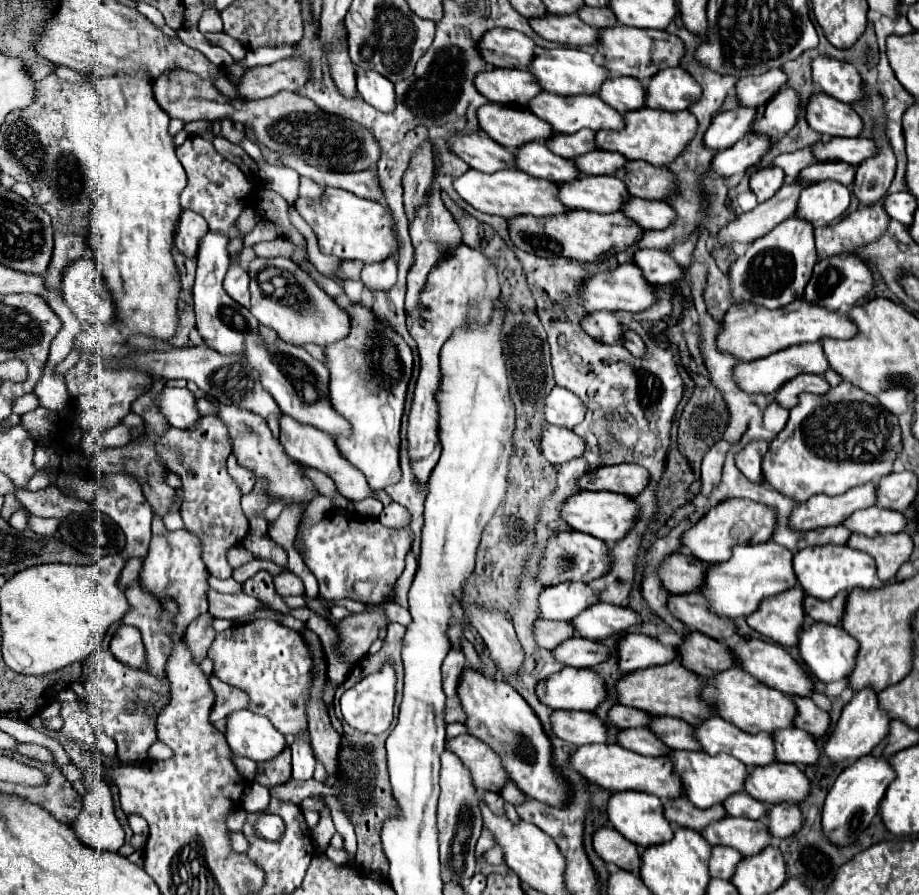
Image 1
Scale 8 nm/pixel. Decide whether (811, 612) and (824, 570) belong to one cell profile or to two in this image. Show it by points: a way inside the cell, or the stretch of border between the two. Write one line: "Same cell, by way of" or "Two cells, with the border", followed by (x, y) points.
Two cells, with the border (805, 595), (810, 595), (813, 596), (815, 599), (820, 600), (833, 600), (834, 596), (837, 596), (840, 592), (849, 591)

